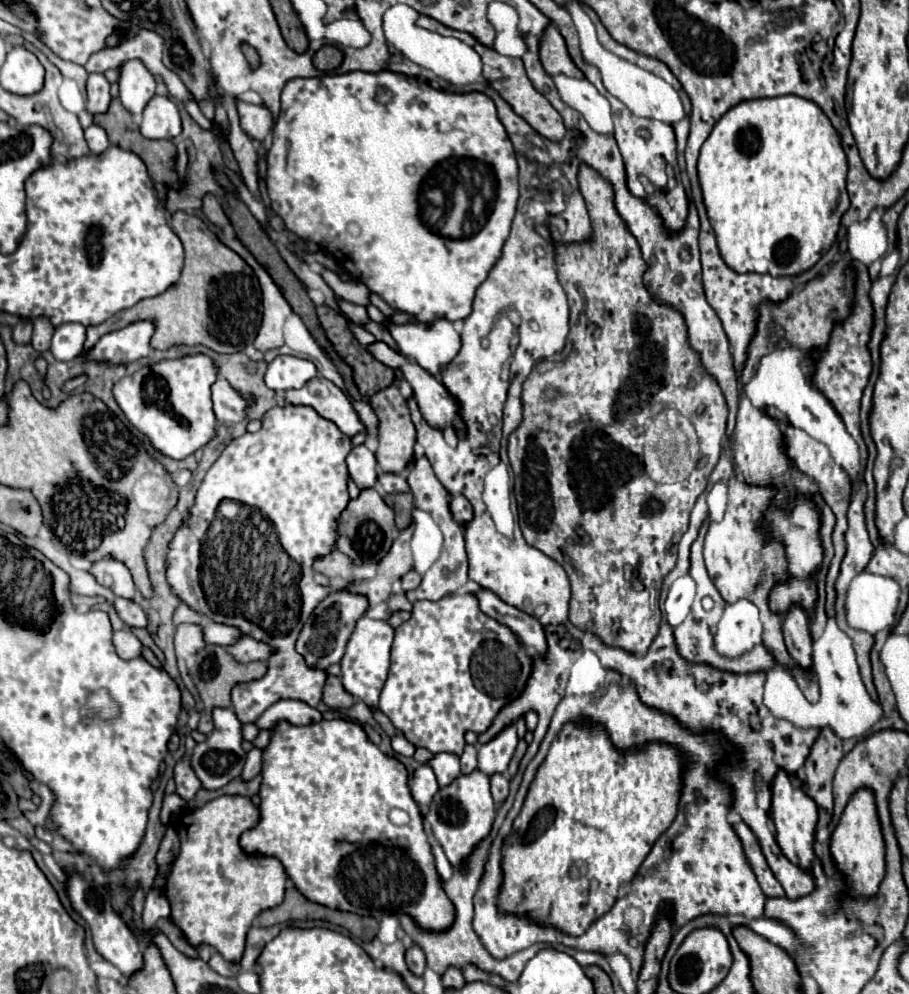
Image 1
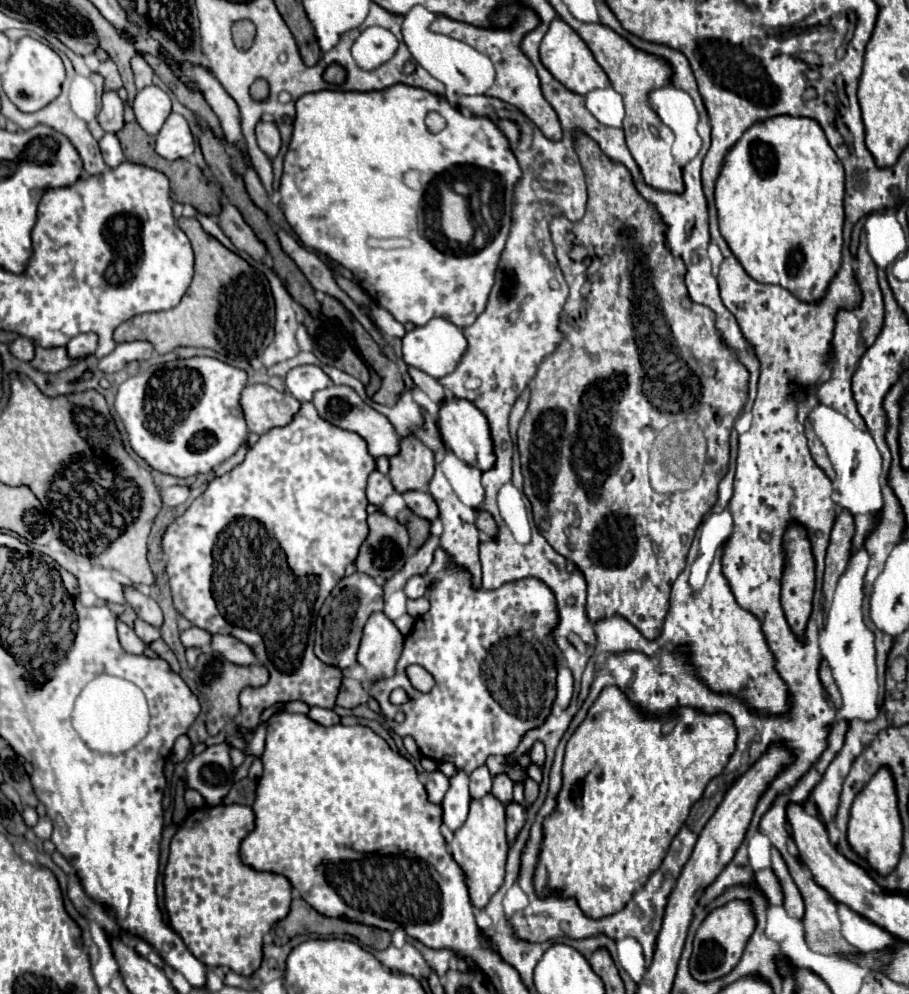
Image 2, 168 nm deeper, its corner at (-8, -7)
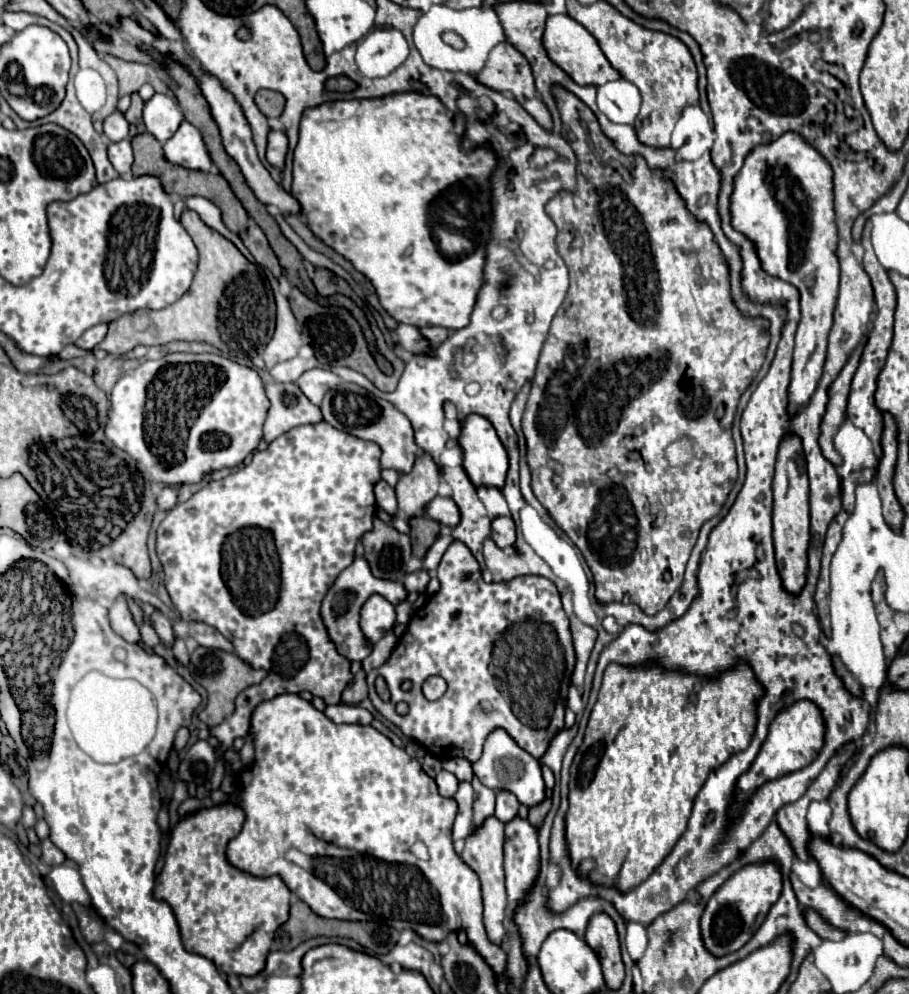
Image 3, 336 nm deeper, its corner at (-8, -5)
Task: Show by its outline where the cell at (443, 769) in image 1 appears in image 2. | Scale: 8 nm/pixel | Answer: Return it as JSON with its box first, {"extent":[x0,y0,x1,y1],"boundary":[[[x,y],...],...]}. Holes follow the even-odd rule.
{"extent":[442,770,470,832],"boundary":[[[458,770],[454,778],[450,778],[450,790],[442,802],[444,808],[444,824],[454,832],[458,830],[466,816],[470,806],[470,792],[468,792],[468,774],[464,770]]]}

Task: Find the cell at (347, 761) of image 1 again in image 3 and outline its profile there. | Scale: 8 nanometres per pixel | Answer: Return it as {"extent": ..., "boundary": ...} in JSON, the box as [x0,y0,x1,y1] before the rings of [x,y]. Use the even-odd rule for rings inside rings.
{"extent":[226,694,506,974],"boundary":[[[282,694],[262,702],[252,714],[250,732],[258,746],[256,764],[238,778],[246,822],[242,832],[228,844],[226,856],[230,864],[260,878],[280,874],[286,886],[322,918],[384,922],[396,930],[412,928],[428,942],[442,942],[450,932],[464,930],[468,944],[474,946],[494,974],[506,974],[506,952],[484,934],[480,880],[452,848],[452,822],[458,812],[456,802],[454,798],[442,798],[438,794],[434,778],[414,758],[402,748],[396,748],[372,726],[336,726],[296,694]],[[436,822],[440,822],[440,838],[432,838]],[[418,840],[428,846],[428,860],[418,860],[408,850]],[[290,848],[320,860],[320,870],[306,870],[286,860]]]}

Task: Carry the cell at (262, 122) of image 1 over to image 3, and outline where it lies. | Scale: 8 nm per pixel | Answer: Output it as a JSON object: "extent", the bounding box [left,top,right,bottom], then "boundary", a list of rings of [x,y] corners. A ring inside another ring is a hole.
{"extent":[266,130,288,168],"boundary":[[[272,130],[272,132],[268,134],[266,160],[268,160],[272,166],[282,168],[282,166],[284,166],[284,158],[286,158],[286,150],[288,150],[288,138],[286,138],[286,134]]]}

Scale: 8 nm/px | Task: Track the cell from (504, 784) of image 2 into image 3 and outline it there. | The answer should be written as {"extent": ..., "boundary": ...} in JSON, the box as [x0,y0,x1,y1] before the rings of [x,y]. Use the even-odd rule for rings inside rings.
{"extent":[494,790,518,822],"boundary":[[[496,790],[496,810],[494,816],[502,822],[510,822],[518,814],[518,798],[508,790]]]}

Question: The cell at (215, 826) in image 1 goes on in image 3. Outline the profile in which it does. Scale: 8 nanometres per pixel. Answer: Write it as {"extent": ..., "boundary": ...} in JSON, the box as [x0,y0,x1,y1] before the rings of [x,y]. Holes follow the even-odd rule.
{"extent":[154,804,290,976],"boundary":[[[218,804],[184,816],[170,834],[166,862],[160,876],[156,878],[154,896],[170,904],[178,920],[182,944],[188,952],[212,960],[214,966],[224,974],[234,972],[238,976],[256,976],[266,966],[266,956],[270,952],[270,942],[274,938],[276,928],[288,920],[290,890],[280,876],[258,878],[244,870],[238,870],[228,862],[226,846],[232,838],[240,834],[244,818],[244,810],[236,804]]]}

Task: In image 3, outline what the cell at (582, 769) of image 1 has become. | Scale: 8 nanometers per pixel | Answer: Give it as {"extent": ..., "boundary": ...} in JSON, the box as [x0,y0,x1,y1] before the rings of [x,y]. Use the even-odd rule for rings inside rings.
{"extent":[564,662,762,894],"boundary":[[[742,662],[720,678],[666,672],[658,666],[608,666],[584,732],[584,742],[570,768],[570,808],[564,822],[572,866],[578,868],[584,860],[592,858],[596,874],[588,876],[590,882],[612,886],[622,894],[644,882],[686,830],[694,798],[708,774],[722,766],[732,752],[736,754],[748,748],[756,724],[754,704],[760,694],[762,686],[756,682],[752,670]]]}

